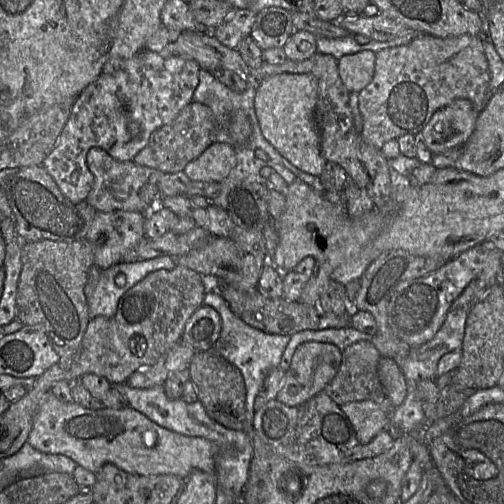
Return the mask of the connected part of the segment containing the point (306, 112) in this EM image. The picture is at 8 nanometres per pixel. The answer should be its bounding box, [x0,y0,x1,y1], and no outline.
[255,73,327,177]

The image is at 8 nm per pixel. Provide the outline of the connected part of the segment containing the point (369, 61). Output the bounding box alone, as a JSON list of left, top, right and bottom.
[338,50,376,93]

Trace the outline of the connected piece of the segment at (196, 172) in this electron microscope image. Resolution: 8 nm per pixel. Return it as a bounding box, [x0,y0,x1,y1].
[183,142,237,182]

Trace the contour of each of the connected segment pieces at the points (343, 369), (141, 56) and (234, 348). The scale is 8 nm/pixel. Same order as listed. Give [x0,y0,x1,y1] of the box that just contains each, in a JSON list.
[[324,340,395,413],[42,49,200,203],[203,291,291,387]]

